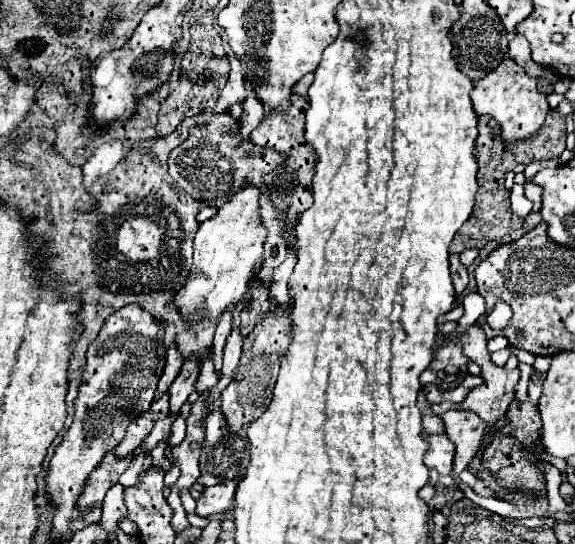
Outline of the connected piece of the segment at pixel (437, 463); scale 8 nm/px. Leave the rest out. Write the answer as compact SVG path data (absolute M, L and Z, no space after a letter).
M428 435L428 453L424 457L424 463L428 469L436 469L440 475L448 475L452 471L452 459L456 453L456 447L452 441L442 435Z

